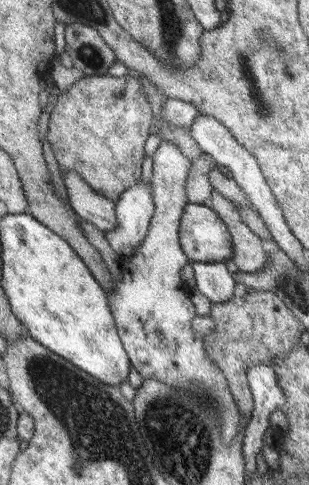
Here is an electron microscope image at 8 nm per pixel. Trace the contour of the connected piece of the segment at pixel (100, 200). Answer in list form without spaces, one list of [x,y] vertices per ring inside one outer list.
[[[71,170],[63,172],[62,179],[67,189],[70,206],[81,219],[89,221],[103,232],[117,227],[115,201],[96,192],[96,189],[91,187],[79,172]]]

